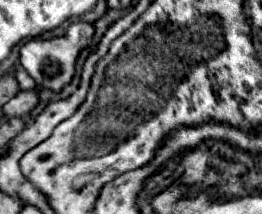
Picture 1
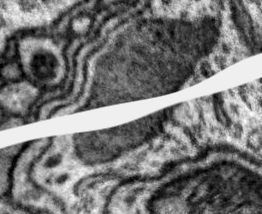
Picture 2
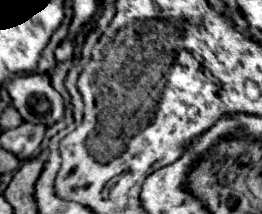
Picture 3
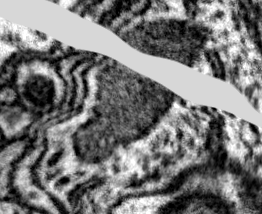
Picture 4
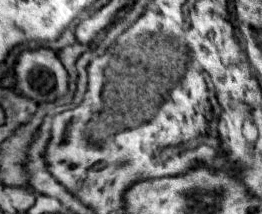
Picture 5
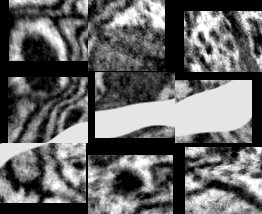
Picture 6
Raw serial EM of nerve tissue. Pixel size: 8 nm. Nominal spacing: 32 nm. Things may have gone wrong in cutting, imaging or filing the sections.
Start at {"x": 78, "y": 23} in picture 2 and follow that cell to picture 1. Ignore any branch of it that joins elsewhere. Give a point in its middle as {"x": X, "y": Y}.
{"x": 51, "y": 62}

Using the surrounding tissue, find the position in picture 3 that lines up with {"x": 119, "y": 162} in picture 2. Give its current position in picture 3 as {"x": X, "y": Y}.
{"x": 133, "y": 156}

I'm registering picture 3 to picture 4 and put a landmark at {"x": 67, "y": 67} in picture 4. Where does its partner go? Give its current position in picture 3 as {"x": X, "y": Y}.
{"x": 58, "y": 80}

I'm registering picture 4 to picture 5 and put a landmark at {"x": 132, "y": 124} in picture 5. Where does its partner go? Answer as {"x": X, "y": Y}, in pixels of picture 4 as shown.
{"x": 129, "y": 131}

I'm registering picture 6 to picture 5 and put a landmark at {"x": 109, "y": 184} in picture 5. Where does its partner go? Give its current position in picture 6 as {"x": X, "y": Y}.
{"x": 111, "y": 205}

